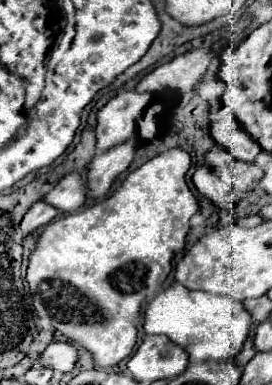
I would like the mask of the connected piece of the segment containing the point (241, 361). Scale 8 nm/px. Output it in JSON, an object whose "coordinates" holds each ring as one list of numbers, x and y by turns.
{"coordinates":[[250,335,248,341,246,341,246,345,244,345,244,349,242,349,242,353,240,353,234,361,236,361,240,367,244,367,244,365,254,357,254,353,256,353,256,351,254,351,254,343,252,343,252,335]]}

